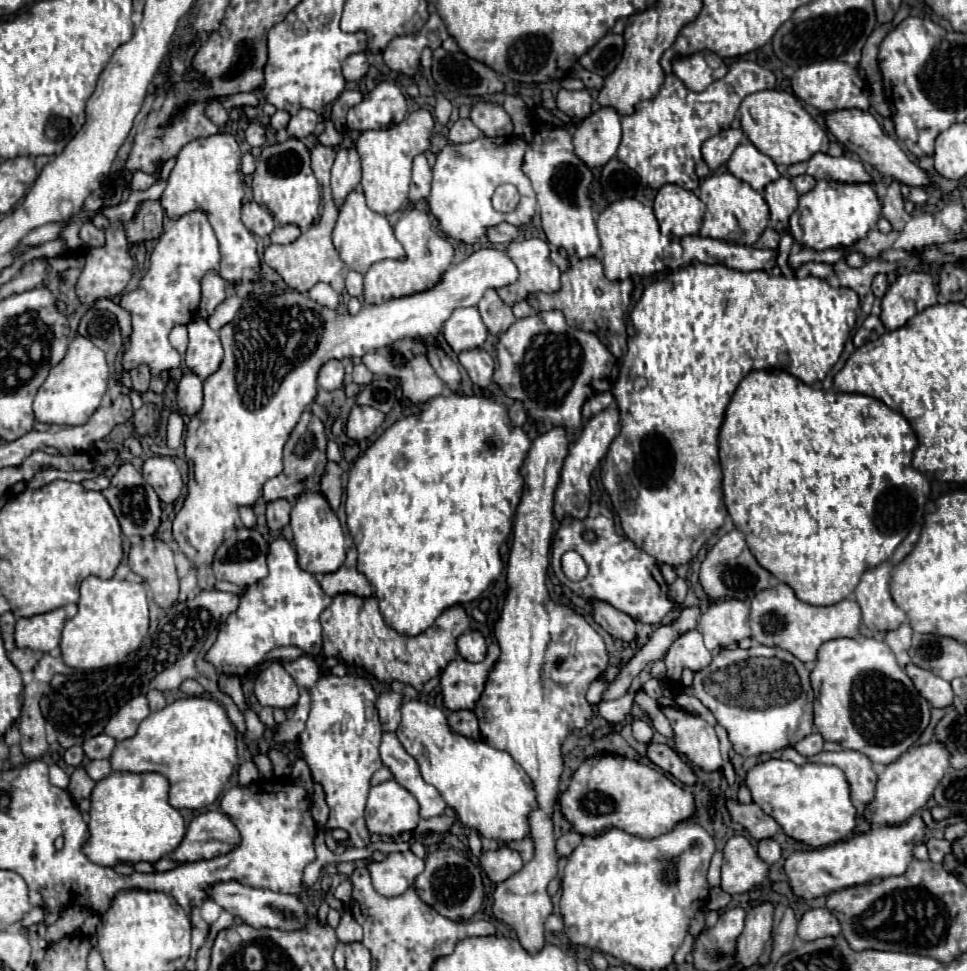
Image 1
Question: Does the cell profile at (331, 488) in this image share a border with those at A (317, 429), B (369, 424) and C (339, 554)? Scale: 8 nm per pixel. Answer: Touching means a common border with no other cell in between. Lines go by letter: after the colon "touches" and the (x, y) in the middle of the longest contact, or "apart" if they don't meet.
A: touches (322, 474)
B: apart
C: touches (327, 499)

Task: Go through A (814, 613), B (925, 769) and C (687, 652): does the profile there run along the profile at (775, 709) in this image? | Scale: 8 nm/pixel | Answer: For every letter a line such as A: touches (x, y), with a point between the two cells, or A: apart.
A: touches (785, 650)
B: apart
C: touches (707, 665)

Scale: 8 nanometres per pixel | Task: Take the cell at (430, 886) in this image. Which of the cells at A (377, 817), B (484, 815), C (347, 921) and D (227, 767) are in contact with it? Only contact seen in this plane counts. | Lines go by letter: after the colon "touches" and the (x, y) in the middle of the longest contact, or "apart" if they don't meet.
A: apart
B: apart
C: apart
D: apart

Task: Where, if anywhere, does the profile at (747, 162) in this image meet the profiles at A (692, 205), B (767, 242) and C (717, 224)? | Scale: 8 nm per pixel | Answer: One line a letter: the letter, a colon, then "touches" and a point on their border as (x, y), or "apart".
A: apart
B: apart
C: touches (743, 180)

